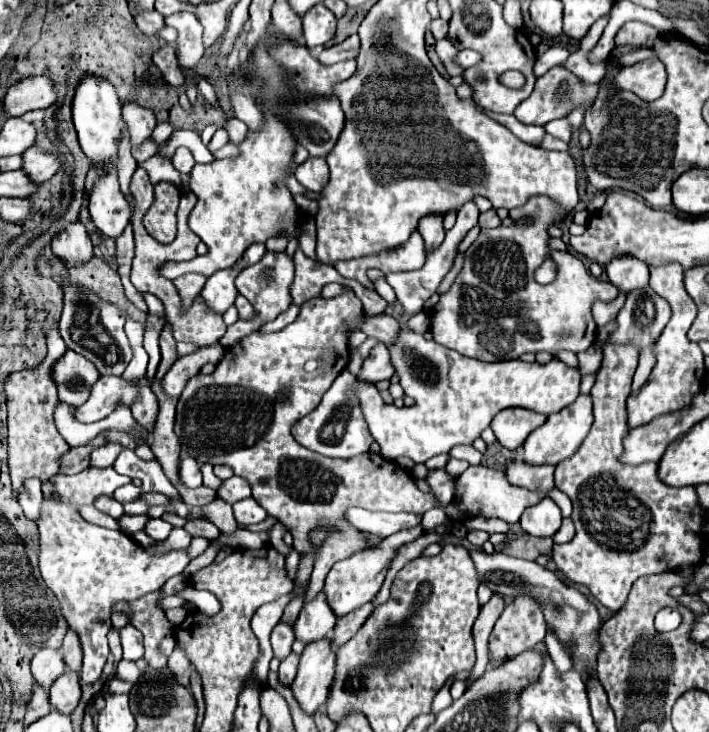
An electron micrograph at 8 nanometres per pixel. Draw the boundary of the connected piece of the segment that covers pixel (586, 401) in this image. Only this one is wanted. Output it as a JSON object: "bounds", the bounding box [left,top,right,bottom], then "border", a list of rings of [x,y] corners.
{"bounds":[522,393,592,465],"border":[[[580,393],[574,403],[564,407],[558,413],[552,413],[546,417],[546,423],[540,425],[522,445],[522,459],[526,463],[548,463],[548,465],[558,465],[562,459],[568,459],[582,443],[582,439],[588,435],[592,425],[592,399],[590,395]]]}

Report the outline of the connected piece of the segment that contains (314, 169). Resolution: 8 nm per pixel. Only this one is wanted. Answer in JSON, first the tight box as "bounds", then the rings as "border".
{"bounds":[294,157,330,193],"border":[[[308,157],[302,165],[296,167],[294,175],[300,181],[300,185],[304,185],[308,191],[320,193],[322,187],[328,183],[330,171],[326,167],[324,157]]]}

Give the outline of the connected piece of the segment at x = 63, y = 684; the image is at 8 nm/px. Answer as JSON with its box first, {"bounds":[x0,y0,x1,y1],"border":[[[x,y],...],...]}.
{"bounds":[50,671,80,715],"border":[[[66,671],[50,687],[50,705],[54,707],[54,711],[58,711],[62,715],[72,715],[76,705],[78,705],[78,701],[80,701],[78,673]]]}

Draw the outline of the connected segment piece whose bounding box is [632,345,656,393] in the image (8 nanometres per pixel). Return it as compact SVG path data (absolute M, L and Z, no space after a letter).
M654 345L650 347L644 347L640 351L640 361L638 361L638 369L636 369L636 375L634 375L634 381L632 381L632 393L636 393L648 379L648 375L652 373L654 369L654 363L656 363L656 357L654 357Z

